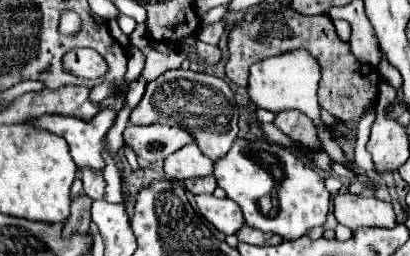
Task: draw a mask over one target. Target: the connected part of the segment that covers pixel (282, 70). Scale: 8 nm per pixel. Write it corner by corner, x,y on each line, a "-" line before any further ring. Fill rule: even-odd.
294,50
294,52
286,52
282,56
274,56
268,60
262,60
258,64
252,66
250,70
250,78
248,78
248,102
254,108
264,108
270,112
282,112
288,108
296,108
300,112
304,112
316,126
318,136
320,136
320,148
336,162
340,164
348,164
348,158
342,154
340,146
332,140
332,134
328,132
322,114
320,114
320,106
316,100
316,90
318,90
318,80
320,80
320,66
316,60
312,60
312,56
306,50

